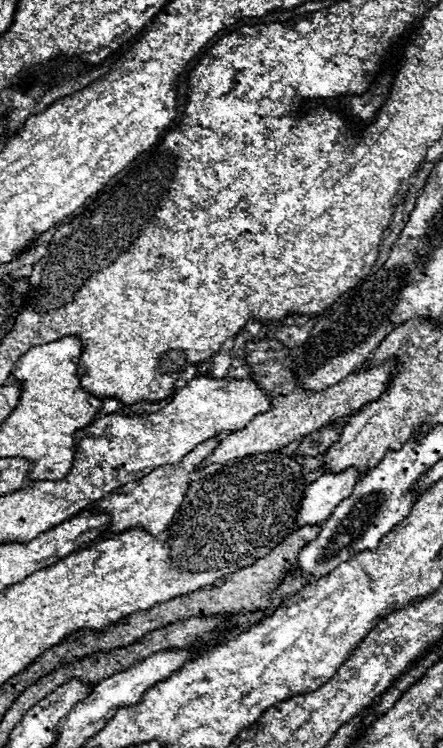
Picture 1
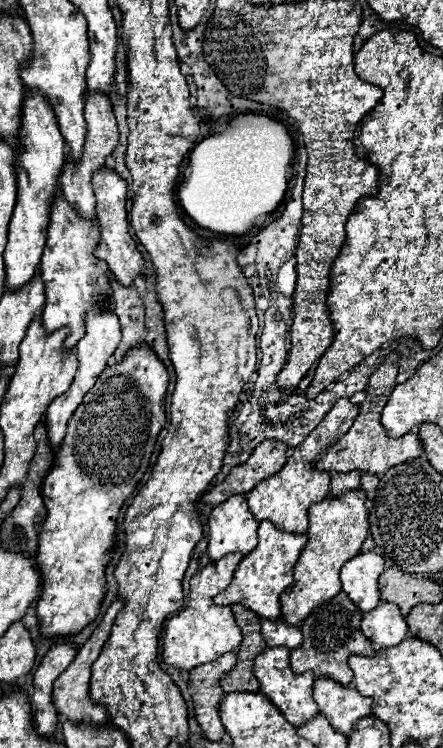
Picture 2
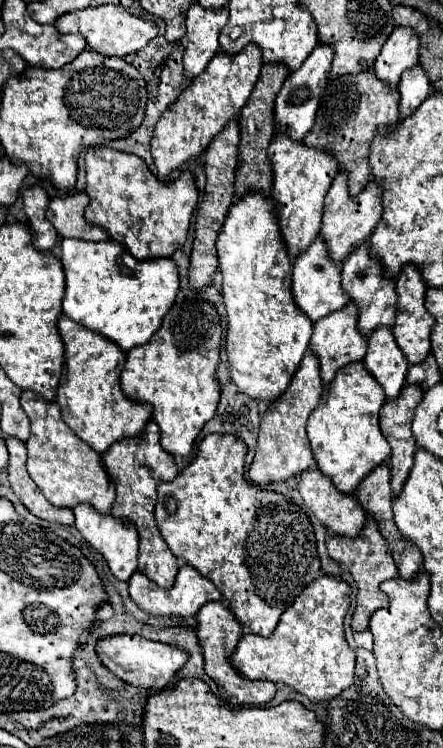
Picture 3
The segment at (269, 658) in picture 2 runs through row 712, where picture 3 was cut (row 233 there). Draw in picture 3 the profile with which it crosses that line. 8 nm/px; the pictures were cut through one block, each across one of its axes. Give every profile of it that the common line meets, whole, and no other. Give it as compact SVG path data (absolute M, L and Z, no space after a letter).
M280 130L274 134L272 144L268 148L268 156L274 168L274 184L272 184L272 198L278 206L278 220L284 242L288 244L288 252L298 256L304 252L310 242L320 232L324 196L338 172L338 162L330 152L320 148L310 148L306 144L290 140L290 136Z

